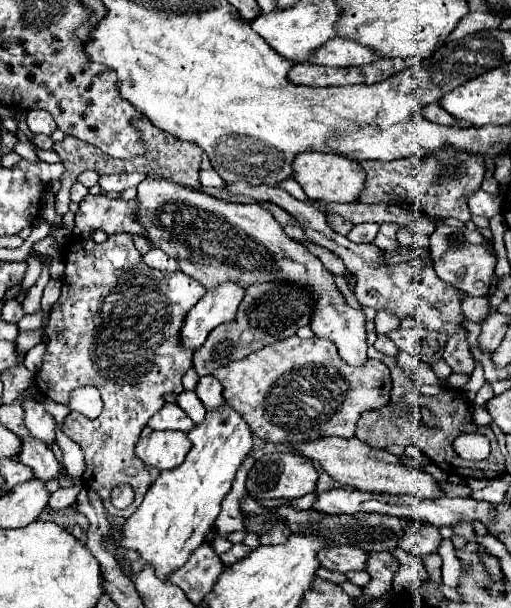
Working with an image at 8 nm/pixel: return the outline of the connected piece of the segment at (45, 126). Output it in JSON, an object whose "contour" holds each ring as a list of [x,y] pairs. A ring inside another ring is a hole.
{"contour":[[[30,110],[26,116],[26,122],[28,122],[28,128],[32,134],[48,134],[50,136],[56,130],[54,118],[44,110]]]}

